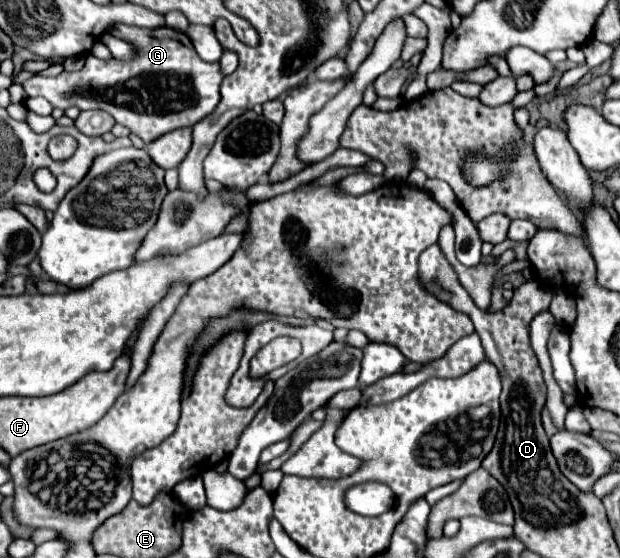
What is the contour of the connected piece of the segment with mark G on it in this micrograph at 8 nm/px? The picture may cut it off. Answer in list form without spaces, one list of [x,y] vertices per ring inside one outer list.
[[[115,24],[109,32],[133,44],[137,56],[133,60],[99,60],[87,56],[81,72],[61,72],[55,78],[33,76],[25,80],[21,86],[27,96],[43,96],[61,110],[71,106],[79,110],[105,110],[119,124],[143,138],[145,144],[165,132],[195,126],[217,108],[221,98],[219,84],[223,80],[219,64],[203,62],[185,32],[167,26],[151,30],[129,24]]]

